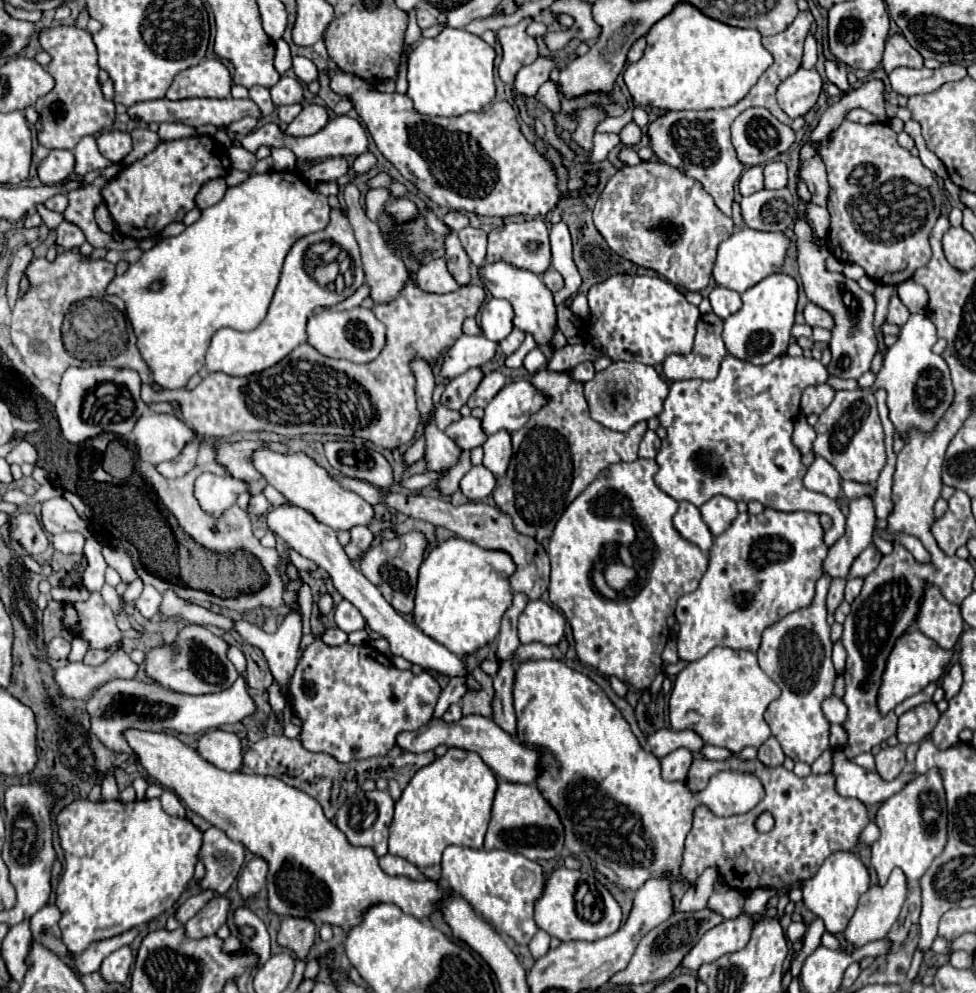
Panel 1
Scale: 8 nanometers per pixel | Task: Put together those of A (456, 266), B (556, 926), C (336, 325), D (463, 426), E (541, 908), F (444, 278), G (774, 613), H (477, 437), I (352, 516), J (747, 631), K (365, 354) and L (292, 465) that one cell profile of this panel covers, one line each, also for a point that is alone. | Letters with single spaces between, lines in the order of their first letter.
A
B E
C K
D H
F
G J
I L

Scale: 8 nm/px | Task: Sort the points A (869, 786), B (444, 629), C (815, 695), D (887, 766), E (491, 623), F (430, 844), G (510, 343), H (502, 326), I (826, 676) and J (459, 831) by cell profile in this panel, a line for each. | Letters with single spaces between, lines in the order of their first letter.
A
B E
C I
D
F J
G
H

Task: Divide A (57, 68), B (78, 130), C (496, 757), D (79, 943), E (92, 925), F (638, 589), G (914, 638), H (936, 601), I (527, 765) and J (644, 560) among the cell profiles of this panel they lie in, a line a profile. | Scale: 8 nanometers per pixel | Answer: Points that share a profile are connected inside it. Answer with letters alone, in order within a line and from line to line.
A B
C I
D E
F J
G
H

